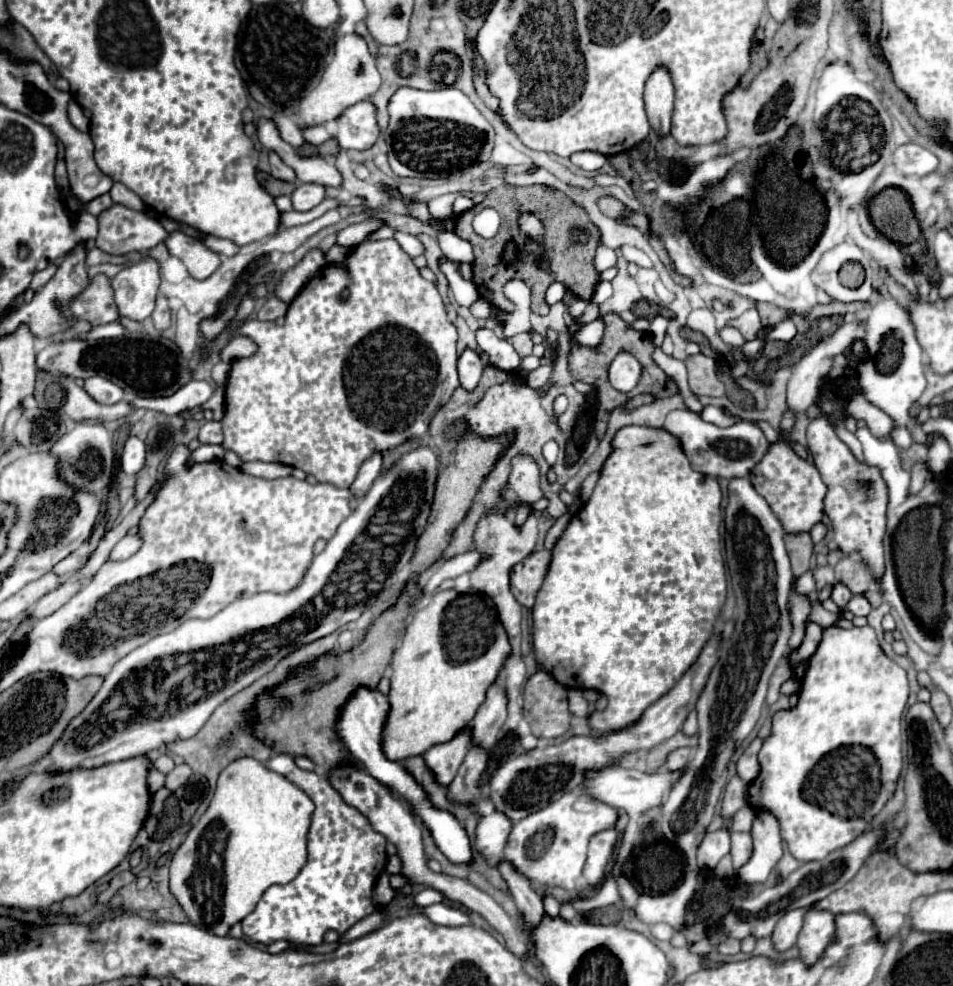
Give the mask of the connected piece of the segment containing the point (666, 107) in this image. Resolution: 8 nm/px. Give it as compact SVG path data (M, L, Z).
M658 68L646 82L644 92L646 114L652 130L660 136L670 136L670 118L674 102L674 86L668 70Z

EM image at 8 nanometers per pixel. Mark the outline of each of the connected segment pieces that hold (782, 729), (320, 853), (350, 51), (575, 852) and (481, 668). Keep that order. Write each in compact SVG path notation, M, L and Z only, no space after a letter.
M854 626L850 630L824 628L824 638L802 678L800 702L796 708L774 716L772 734L758 752L760 774L748 790L748 804L752 808L770 810L778 816L782 838L794 858L814 862L844 848L868 828L872 818L892 798L902 772L900 720L908 694L906 670L884 654L870 626Z
M276 754L264 766L302 788L316 808L310 818L306 866L292 882L270 886L262 894L256 910L242 920L242 930L252 942L266 946L278 940L298 946L318 946L328 930L344 934L376 910L372 904L372 890L386 866L386 838L374 832L366 816L342 800L324 772L306 772L298 768L288 754Z
M348 34L344 38L338 38L334 44L334 60L326 68L322 82L302 100L298 108L298 114L296 114L298 128L326 124L338 118L342 110L346 110L348 106L370 98L378 88L380 88L380 74L376 70L374 56L368 52L364 38L358 34Z
M566 794L544 810L538 810L516 822L508 836L504 856L532 882L574 890L578 878L582 876L590 838L600 830L614 828L618 816L618 810L610 808L608 804L602 804L588 796Z
M442 590L438 594L434 594L434 598L430 600L428 606L416 610L410 620L408 620L408 626L406 626L406 632L402 636L402 642L398 644L398 648L394 650L394 656L392 656L392 678L390 678L390 694L388 694L388 700L390 700L390 714L388 714L388 722L386 722L386 728L384 728L384 752L390 760L402 760L402 758L408 758L408 756L418 756L418 754L424 754L430 746L434 744L442 744L442 742L448 742L452 740L464 726L470 724L470 720L474 718L478 706L484 702L484 696L486 696L486 690L488 686L496 680L500 668L504 666L506 658L510 654L510 644L508 644L508 636L506 636L506 630L502 628L500 620L498 620L498 612L492 604L490 598L484 598L484 602L480 600L480 604L474 600L466 600L462 598L460 592L456 590Z

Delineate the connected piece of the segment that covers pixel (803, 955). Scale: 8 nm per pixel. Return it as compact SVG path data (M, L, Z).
M814 908L806 912L796 946L800 950L800 960L808 968L814 966L824 956L826 948L834 940L834 932L836 932L836 924L832 912L814 910Z

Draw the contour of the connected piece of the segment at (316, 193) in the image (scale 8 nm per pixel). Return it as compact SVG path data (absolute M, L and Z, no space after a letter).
M298 184L298 188L292 194L294 210L312 210L326 198L326 186L320 184Z

